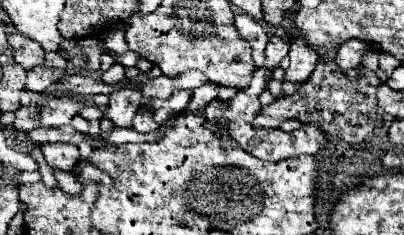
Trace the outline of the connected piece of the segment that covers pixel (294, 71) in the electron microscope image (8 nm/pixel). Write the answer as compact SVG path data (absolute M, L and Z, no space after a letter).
M294 39L290 45L290 67L286 69L284 81L290 83L304 83L312 75L312 69L316 67L318 53L304 41L304 39Z

